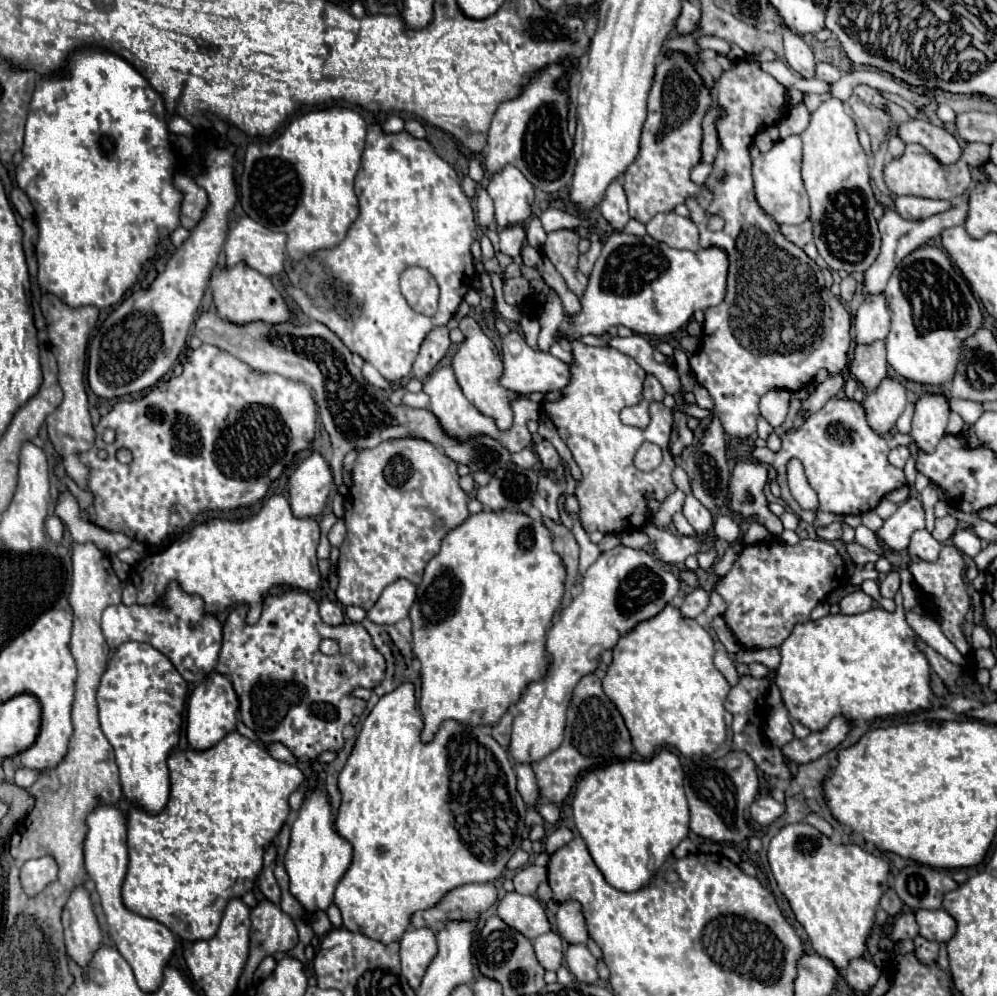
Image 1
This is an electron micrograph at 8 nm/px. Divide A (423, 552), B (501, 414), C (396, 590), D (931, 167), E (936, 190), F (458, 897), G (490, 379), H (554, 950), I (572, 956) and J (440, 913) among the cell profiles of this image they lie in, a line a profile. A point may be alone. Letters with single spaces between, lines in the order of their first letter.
A
B G
C
D E
F J
H
I

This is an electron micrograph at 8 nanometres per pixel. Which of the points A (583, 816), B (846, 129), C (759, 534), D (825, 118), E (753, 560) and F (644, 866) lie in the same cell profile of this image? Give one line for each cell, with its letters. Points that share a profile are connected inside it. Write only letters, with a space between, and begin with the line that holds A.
A F
B D
C
E

